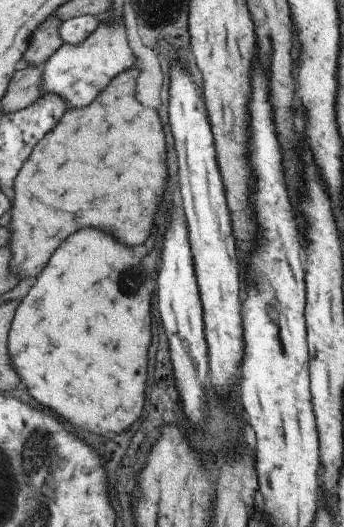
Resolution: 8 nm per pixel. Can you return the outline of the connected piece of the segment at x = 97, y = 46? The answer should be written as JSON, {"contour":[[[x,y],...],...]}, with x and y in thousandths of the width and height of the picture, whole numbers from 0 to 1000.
{"contour":[[[305,30],[297,38],[288,36],[276,59],[247,70],[230,85],[177,82],[172,93],[134,112],[119,123],[113,173],[125,173],[125,178],[166,180],[195,199],[195,207],[235,207],[253,195],[265,195],[270,184],[323,157],[323,150],[381,131],[387,120],[392,108],[369,85],[358,32],[323,44],[317,32]]]}

